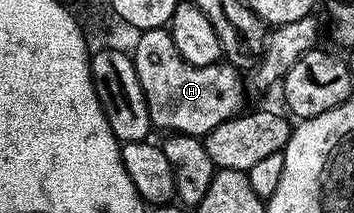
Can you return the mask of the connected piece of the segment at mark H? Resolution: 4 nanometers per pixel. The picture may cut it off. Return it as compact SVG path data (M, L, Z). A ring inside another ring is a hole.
M167 28L144 30L138 37L139 39L135 42L135 50L133 49L133 61L137 80L141 84L147 101L151 125L156 131L167 130L163 132L206 136L213 127L226 122L240 109L238 106L239 100L243 96L243 86L239 80L240 71L234 65L194 66L189 64L177 52L177 48L173 44L173 36L170 29Z

